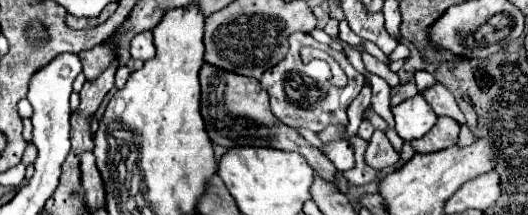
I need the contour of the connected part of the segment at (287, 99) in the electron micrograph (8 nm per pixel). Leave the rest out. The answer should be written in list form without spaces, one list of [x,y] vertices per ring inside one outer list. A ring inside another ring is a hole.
[[[294,33],[290,35],[290,51],[286,55],[286,59],[282,63],[278,63],[276,67],[272,67],[270,71],[266,71],[260,79],[262,87],[268,91],[270,95],[270,107],[272,113],[288,127],[296,127],[296,129],[310,129],[314,133],[320,133],[322,129],[326,129],[328,125],[348,125],[348,117],[346,117],[346,109],[350,107],[350,103],[358,97],[360,89],[364,87],[364,75],[360,71],[356,71],[350,61],[346,59],[344,53],[332,51],[328,45],[320,45],[318,41],[314,41],[310,35],[306,33]],[[310,45],[310,47],[320,47],[322,51],[334,55],[334,59],[338,63],[344,63],[344,71],[348,75],[348,85],[346,87],[332,87],[330,83],[316,83],[312,77],[308,77],[304,73],[304,63],[300,61],[300,47]]]

